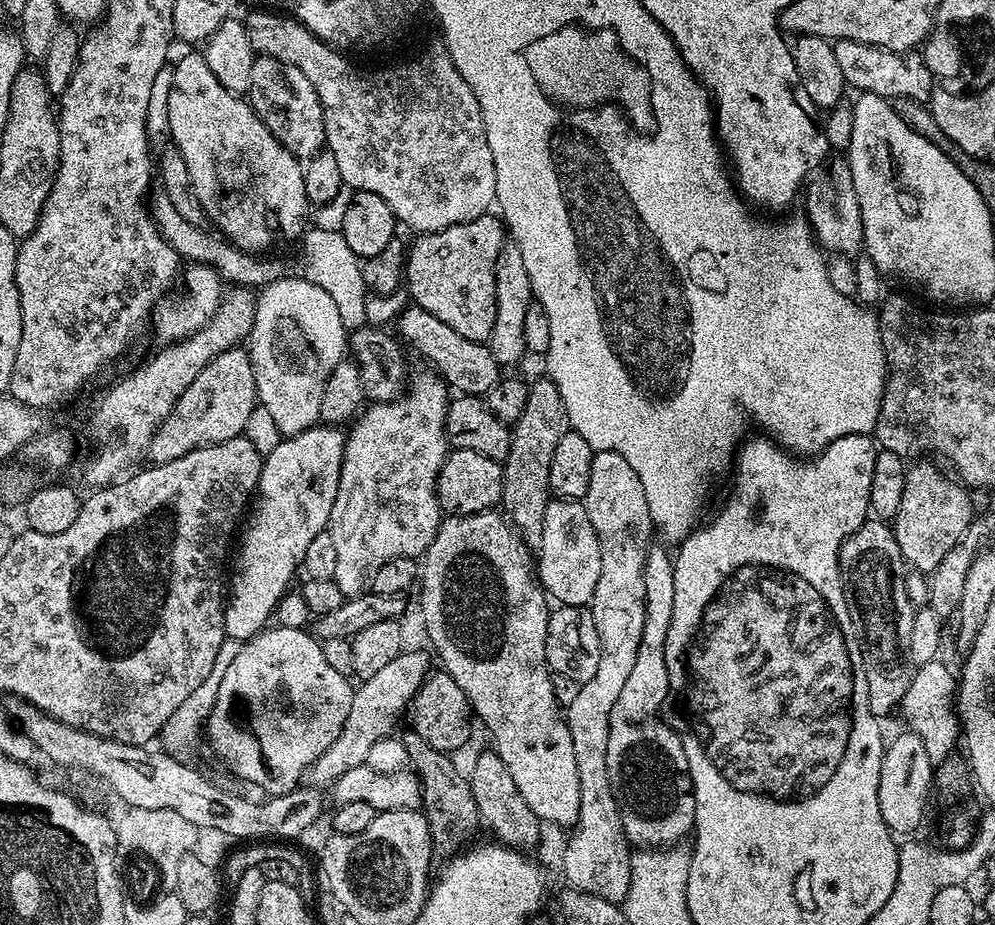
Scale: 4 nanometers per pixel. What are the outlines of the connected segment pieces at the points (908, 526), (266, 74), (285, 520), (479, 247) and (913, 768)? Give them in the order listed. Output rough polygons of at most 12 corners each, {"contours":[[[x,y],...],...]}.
{"contours":[[[939,463],[908,468],[894,521],[931,574],[973,527],[973,493]],[[257,55],[246,96],[297,158],[325,147],[322,102],[298,66]],[[307,428],[264,457],[238,536],[224,634],[273,619],[328,527],[345,433]],[[496,214],[415,237],[415,307],[481,342],[494,330]],[[903,730],[885,745],[878,806],[895,835],[922,822],[934,762]]]}

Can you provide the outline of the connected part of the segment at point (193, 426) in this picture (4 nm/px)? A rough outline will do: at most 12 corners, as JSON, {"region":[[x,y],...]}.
{"region":[[247,351],[186,386],[147,445],[161,464],[243,435],[257,407]]}

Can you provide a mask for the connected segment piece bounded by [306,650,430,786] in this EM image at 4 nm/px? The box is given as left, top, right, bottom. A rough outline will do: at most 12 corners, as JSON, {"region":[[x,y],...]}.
{"region":[[401,651],[353,691],[338,738],[306,769],[309,785],[366,764],[374,742],[429,675],[429,653]]}

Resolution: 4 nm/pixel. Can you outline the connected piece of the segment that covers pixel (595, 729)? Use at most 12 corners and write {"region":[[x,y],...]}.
{"region":[[622,454],[582,503],[602,552],[594,678],[566,706],[578,762],[569,889],[623,902],[634,852],[608,785],[634,667],[654,525]]}

